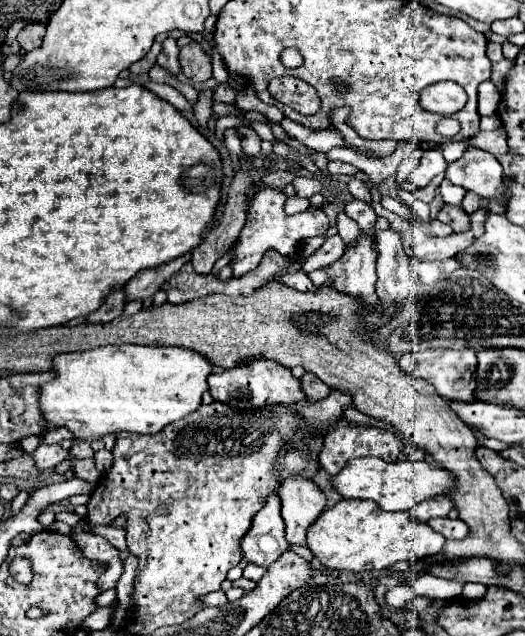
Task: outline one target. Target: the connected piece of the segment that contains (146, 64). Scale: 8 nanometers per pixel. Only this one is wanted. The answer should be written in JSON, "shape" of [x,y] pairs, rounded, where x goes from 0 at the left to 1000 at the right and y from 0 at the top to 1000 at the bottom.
{"shape":[[[293,66],[293,72],[286,75],[286,82],[270,94],[263,94],[259,101],[248,104],[248,113],[255,113],[255,116],[278,116],[297,101],[297,88],[301,85],[305,85],[305,69]]]}

